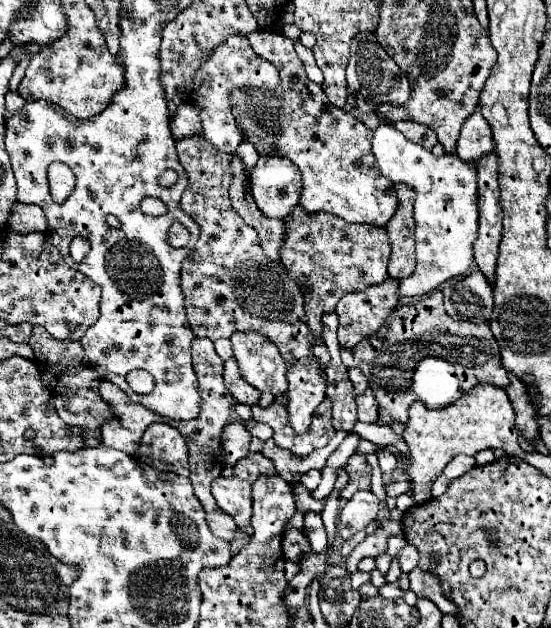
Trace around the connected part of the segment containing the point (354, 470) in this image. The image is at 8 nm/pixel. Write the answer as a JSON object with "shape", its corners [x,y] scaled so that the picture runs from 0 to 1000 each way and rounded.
{"shape":[[[657,723],[635,726],[628,748],[632,748],[635,764],[632,764],[632,774],[624,774],[624,780],[617,783],[621,799],[635,796],[642,790],[642,783],[650,783],[650,780],[672,780],[672,739],[664,736],[664,729]]]}

